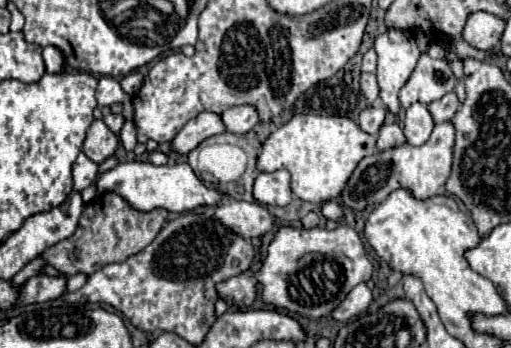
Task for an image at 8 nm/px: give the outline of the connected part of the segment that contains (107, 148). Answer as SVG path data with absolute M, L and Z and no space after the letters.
M94 119L86 131L86 141L82 153L94 163L102 163L106 157L112 157L118 147L118 137L104 125L102 119Z

